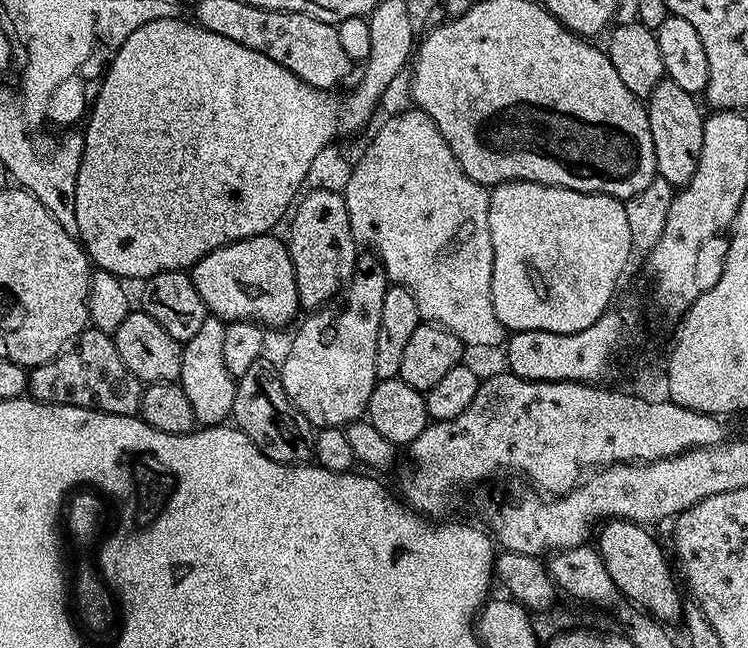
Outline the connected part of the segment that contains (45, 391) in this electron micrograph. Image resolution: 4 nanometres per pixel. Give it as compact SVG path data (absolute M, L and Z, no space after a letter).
M91 326L84 329L78 337L78 345L59 352L53 360L38 364L28 372L28 392L31 399L41 400L43 404L69 404L79 408L89 408L95 412L113 412L119 416L136 416L140 411L142 382L130 370L116 349L116 341L109 333Z

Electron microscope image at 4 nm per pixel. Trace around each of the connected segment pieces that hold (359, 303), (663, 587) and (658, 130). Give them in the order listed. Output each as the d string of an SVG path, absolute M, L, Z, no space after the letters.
M364 254L359 257L358 267L353 272L352 277L348 279L342 291L335 297L334 302L329 303L323 308L317 308L304 321L299 321L300 329L296 332L296 337L292 340L292 345L288 348L288 353L284 356L284 361L279 361L280 377L282 378L282 386L286 390L286 394L290 398L290 402L294 402L294 406L305 418L312 423L317 429L321 428L339 428L347 426L353 420L359 420L367 413L368 403L370 402L370 394L376 385L376 371L374 370L374 349L378 346L378 322L382 322L382 298L386 298L386 290L390 286L388 275L384 273L384 266L379 259L372 254Z
M609 520L599 532L600 557L606 562L606 571L610 578L614 578L614 586L618 586L620 596L640 611L647 612L654 620L679 621L682 616L682 599L680 600L680 592L676 589L677 577L670 560L668 565L659 542L648 533L651 531L633 520Z
M667 78L660 80L658 86L654 86L654 90L646 97L650 138L654 138L656 175L668 184L688 184L690 178L694 178L694 170L698 170L706 116L700 113L696 100L693 93L682 90L682 86L674 86L674 82Z

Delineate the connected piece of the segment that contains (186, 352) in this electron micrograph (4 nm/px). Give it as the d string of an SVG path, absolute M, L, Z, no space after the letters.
M205 315L202 327L194 334L194 338L185 340L182 344L182 370L178 383L186 398L190 398L190 410L194 410L194 418L200 426L223 425L231 417L234 406L237 377L226 370L226 358L222 358L222 345L226 335L224 326L225 321L220 317Z

